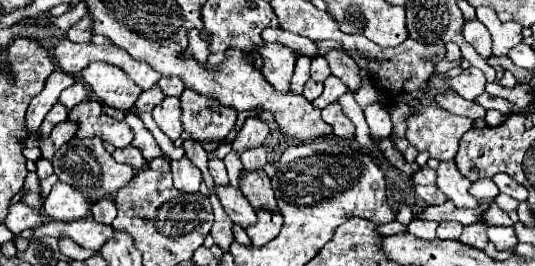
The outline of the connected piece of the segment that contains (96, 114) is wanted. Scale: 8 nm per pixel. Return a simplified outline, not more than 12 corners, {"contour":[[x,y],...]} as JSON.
{"contour":[[83,101],[69,113],[77,137],[97,135],[113,147],[127,147],[133,131]]}

